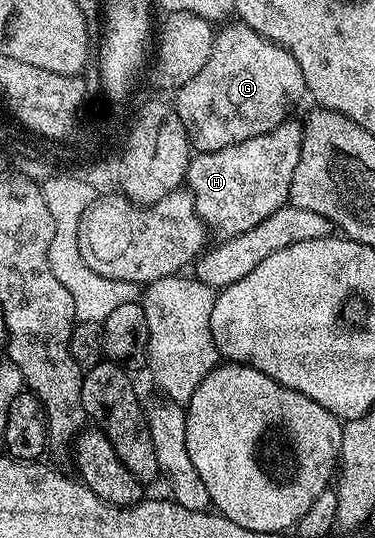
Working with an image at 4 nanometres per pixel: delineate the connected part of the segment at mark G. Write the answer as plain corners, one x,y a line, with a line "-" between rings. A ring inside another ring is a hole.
228,22
226,24
228,27
216,34
213,53
209,53
205,69
201,69
197,77
193,77
185,86
178,88
173,95
177,117
181,117
181,125
185,125
187,130
187,140
191,142
196,152
225,149
229,145
249,141
249,137
261,137
261,133
277,129
277,125
288,122
287,110
305,95
301,65
297,65
290,51
264,39
246,23
234,22

